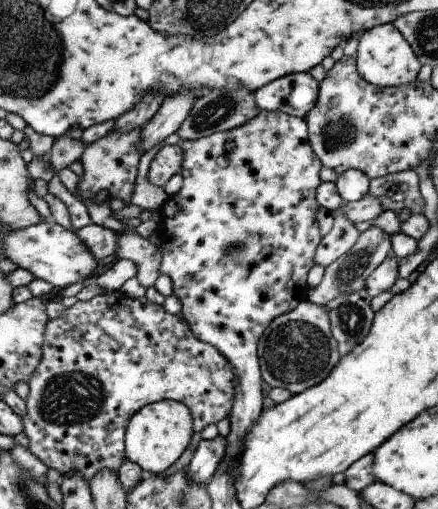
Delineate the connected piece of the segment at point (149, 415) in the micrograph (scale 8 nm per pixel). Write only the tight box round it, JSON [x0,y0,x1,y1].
[125,399,193,475]

